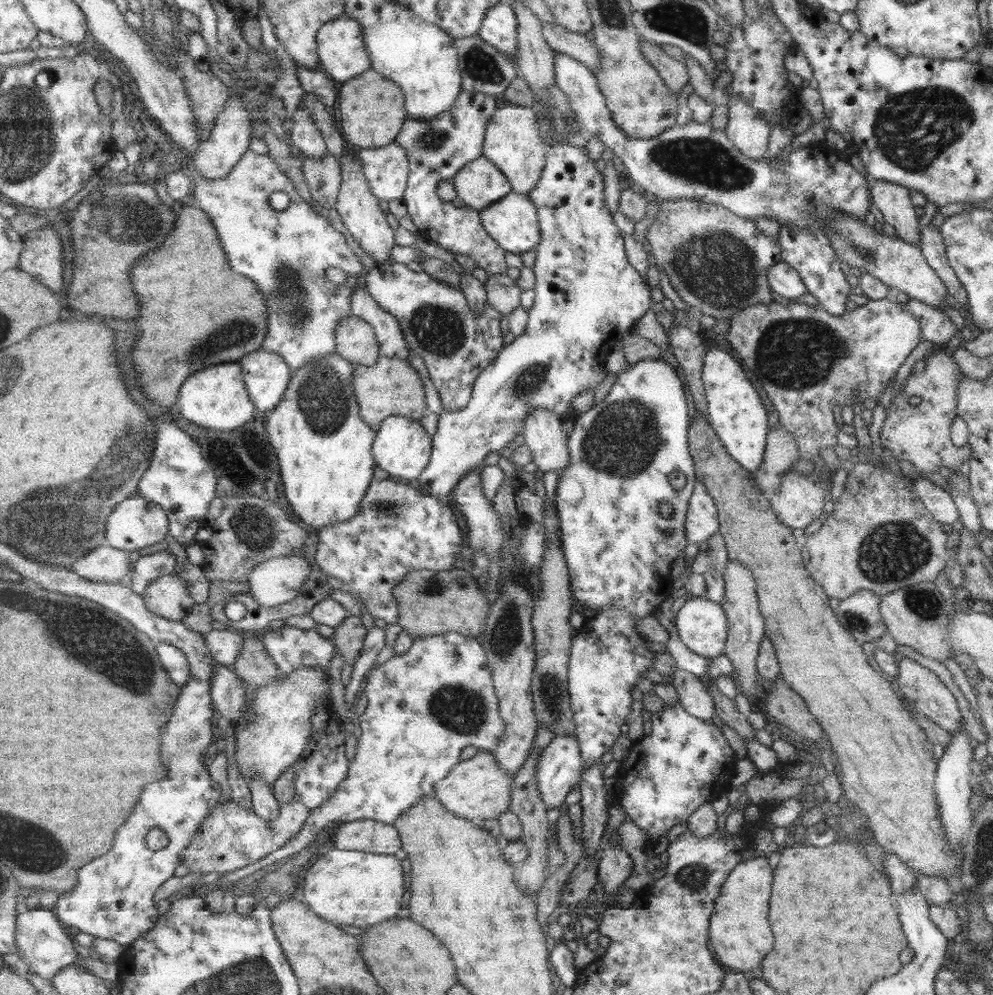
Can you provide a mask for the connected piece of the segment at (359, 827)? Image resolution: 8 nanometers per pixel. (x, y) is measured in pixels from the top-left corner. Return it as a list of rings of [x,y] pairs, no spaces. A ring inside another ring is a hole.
[[[378,820],[341,823],[335,835],[335,848],[393,855],[404,848],[398,828]]]

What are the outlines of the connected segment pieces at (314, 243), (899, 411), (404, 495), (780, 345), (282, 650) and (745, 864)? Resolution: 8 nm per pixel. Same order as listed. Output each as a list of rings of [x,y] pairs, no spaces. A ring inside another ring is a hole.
[[[248,151],[225,180],[213,180],[213,182],[209,182],[199,174],[191,158],[187,158],[179,166],[193,181],[192,205],[202,208],[211,217],[223,246],[227,248],[235,272],[241,272],[251,280],[255,280],[261,286],[261,292],[269,298],[269,330],[262,344],[263,348],[279,353],[295,371],[313,363],[315,359],[335,354],[336,332],[343,319],[354,315],[352,296],[355,287],[360,285],[359,276],[364,276],[368,272],[363,262],[347,246],[345,236],[339,233],[337,228],[333,228],[325,212],[301,198],[293,180],[279,170],[279,166],[269,155]],[[273,192],[283,192],[289,196],[289,206],[284,211],[275,210],[269,204]],[[329,268],[344,270],[347,274],[346,282],[342,285],[333,284],[327,278]]]
[[[941,348],[928,354],[925,358],[923,370],[911,372],[905,379],[905,383],[901,386],[901,392],[893,395],[889,406],[885,407],[885,419],[883,420],[881,430],[879,432],[879,442],[882,448],[886,448],[899,460],[907,460],[913,464],[913,468],[921,474],[929,476],[933,473],[937,475],[937,468],[945,466],[945,468],[959,467],[963,460],[966,460],[970,453],[968,445],[963,445],[957,448],[950,441],[949,427],[953,417],[956,416],[957,404],[957,384],[962,373],[957,367],[954,359],[947,356]],[[916,396],[919,398],[919,404],[911,406],[907,401],[909,397]]]
[[[391,476],[374,480],[353,519],[331,523],[318,533],[318,565],[329,576],[341,580],[343,589],[355,596],[371,617],[382,619],[389,625],[399,623],[399,607],[394,598],[394,591],[399,587],[399,583],[415,570],[444,571],[458,568],[460,561],[455,556],[463,550],[463,530],[457,522],[457,514],[447,503],[431,494],[423,496],[419,494],[419,490]]]
[[[887,299],[879,300],[866,300],[865,304],[858,304],[853,311],[844,311],[841,316],[833,316],[828,312],[825,312],[820,306],[813,305],[808,306],[803,303],[797,303],[796,300],[791,300],[785,306],[782,306],[780,303],[771,301],[769,304],[752,304],[750,307],[742,308],[741,311],[734,314],[731,318],[727,320],[729,322],[729,330],[721,338],[721,340],[726,340],[734,350],[734,352],[740,356],[740,362],[743,363],[743,366],[746,366],[756,377],[765,393],[767,393],[767,398],[771,401],[773,408],[777,411],[778,422],[783,425],[783,428],[789,432],[792,436],[793,442],[796,444],[796,447],[799,451],[799,461],[803,459],[811,460],[815,463],[818,456],[818,450],[821,447],[825,446],[835,446],[835,444],[840,441],[840,431],[837,425],[835,424],[835,418],[833,413],[831,413],[831,408],[833,405],[836,407],[851,406],[851,398],[855,394],[857,400],[861,403],[865,398],[873,398],[874,400],[879,399],[884,389],[887,385],[887,382],[897,372],[899,366],[907,355],[919,342],[922,341],[921,333],[919,330],[918,322],[906,311],[904,303],[899,300],[896,302],[890,302]]]
[[[287,625],[279,629],[269,628],[263,632],[262,641],[266,644],[266,650],[279,667],[279,680],[284,679],[287,675],[299,670],[301,667],[317,667],[324,672],[330,684],[331,680],[327,670],[331,666],[331,659],[333,654],[335,654],[336,648],[332,638],[328,639],[321,636],[317,630],[307,630]]]
[[[756,857],[743,861],[735,866],[735,872],[727,875],[727,884],[723,884],[723,892],[719,892],[719,900],[714,900],[713,914],[710,916],[710,945],[711,950],[718,957],[719,964],[727,966],[735,973],[747,974],[747,970],[753,970],[759,966],[761,958],[771,950],[773,936],[769,930],[769,924],[765,920],[767,916],[767,900],[769,900],[769,886],[771,886],[771,868],[767,864],[767,858]]]

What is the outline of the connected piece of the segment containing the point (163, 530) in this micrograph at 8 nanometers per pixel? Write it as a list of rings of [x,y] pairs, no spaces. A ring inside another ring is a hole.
[[[138,493],[115,507],[107,521],[106,531],[106,537],[113,548],[133,552],[162,542],[170,531],[170,517],[162,506]]]

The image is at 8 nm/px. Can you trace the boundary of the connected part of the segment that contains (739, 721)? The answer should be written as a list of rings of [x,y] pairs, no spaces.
[[[714,682],[704,687],[707,694],[711,696],[715,714],[719,716],[719,720],[723,722],[723,725],[733,729],[743,740],[750,741],[751,739],[755,739],[755,729],[747,723],[746,716],[737,711],[736,706],[733,705],[733,701],[720,693]]]

